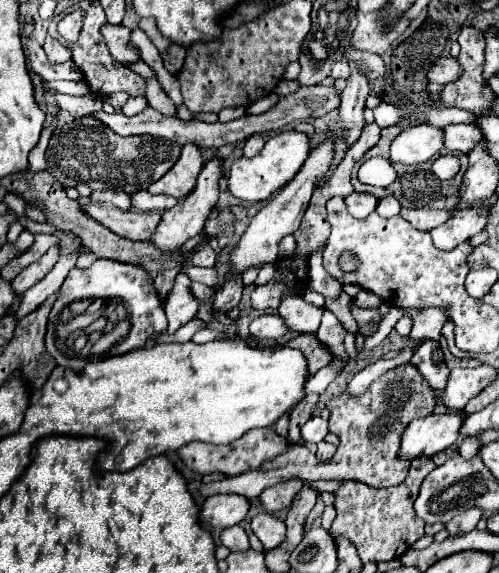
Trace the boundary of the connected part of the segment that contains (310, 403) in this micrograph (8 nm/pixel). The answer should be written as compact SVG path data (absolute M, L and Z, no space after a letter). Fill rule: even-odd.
M310 393L304 397L304 401L300 401L300 405L296 405L296 409L290 415L290 431L288 431L288 441L294 443L300 439L300 429L304 425L304 421L308 421L308 417L314 415L314 409L320 401L320 395Z

